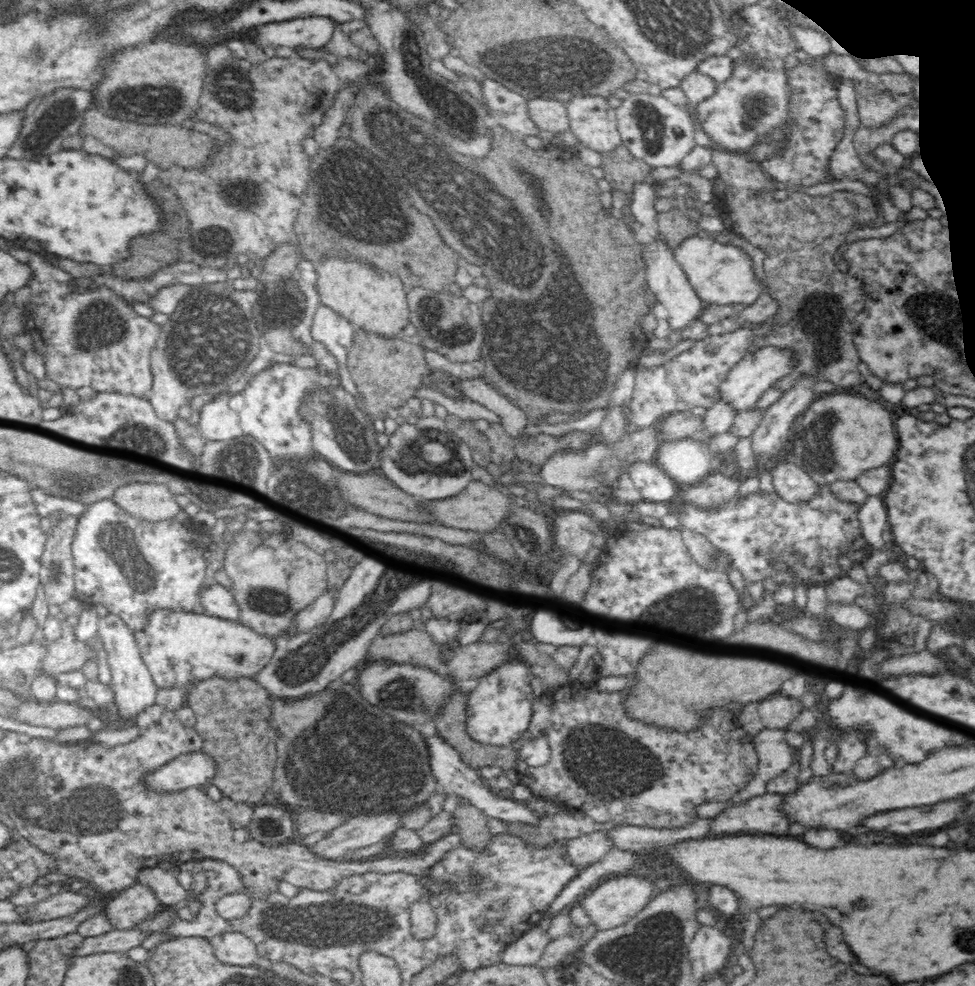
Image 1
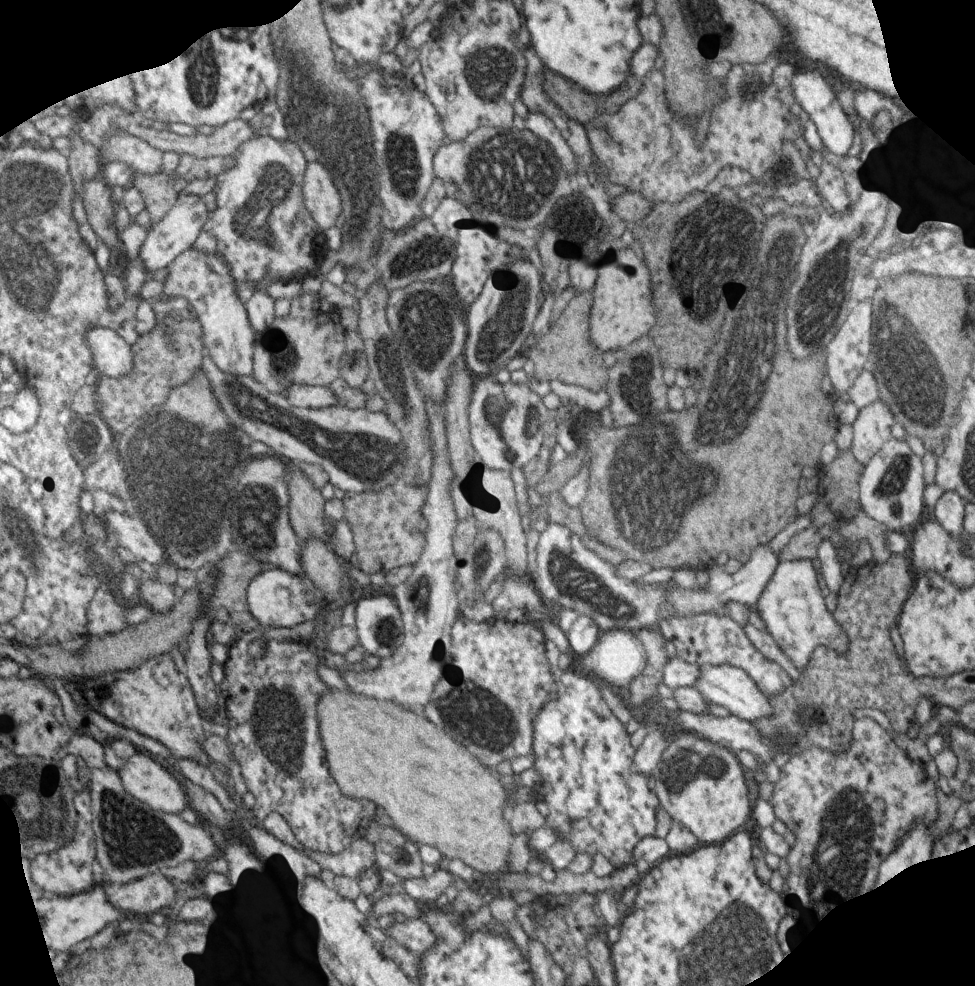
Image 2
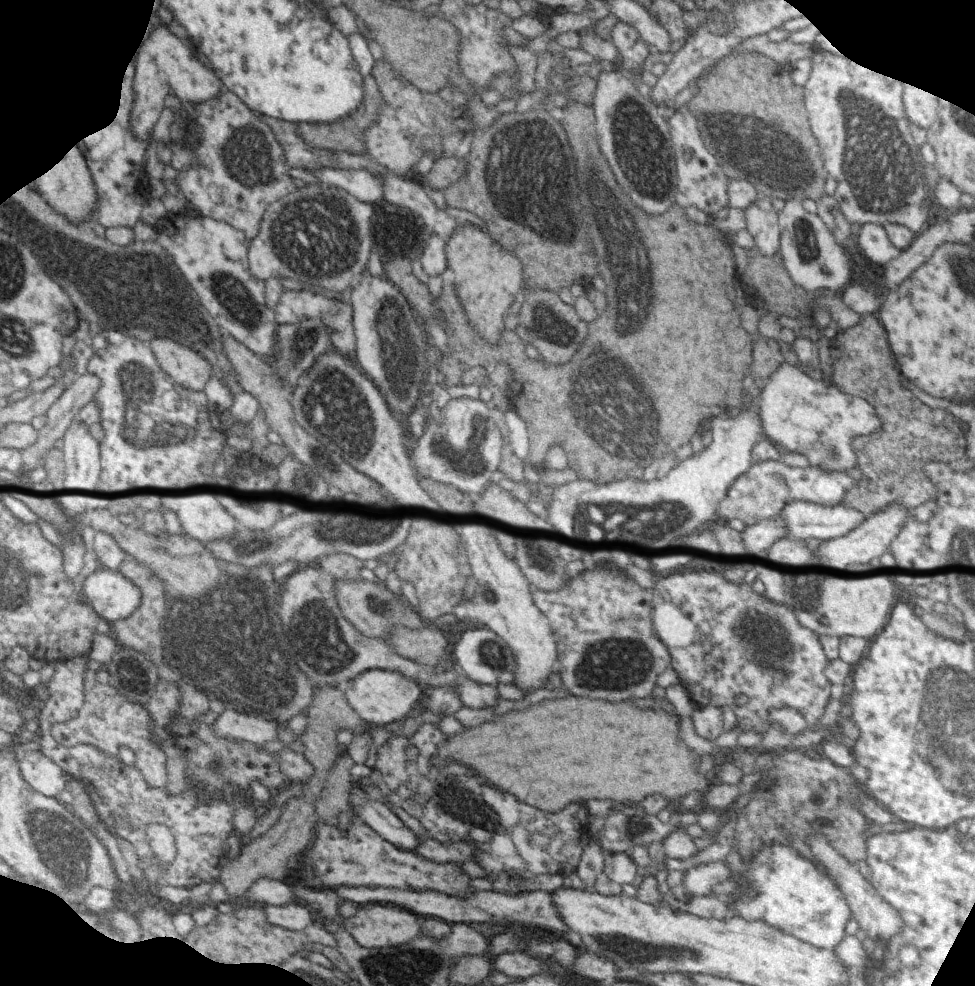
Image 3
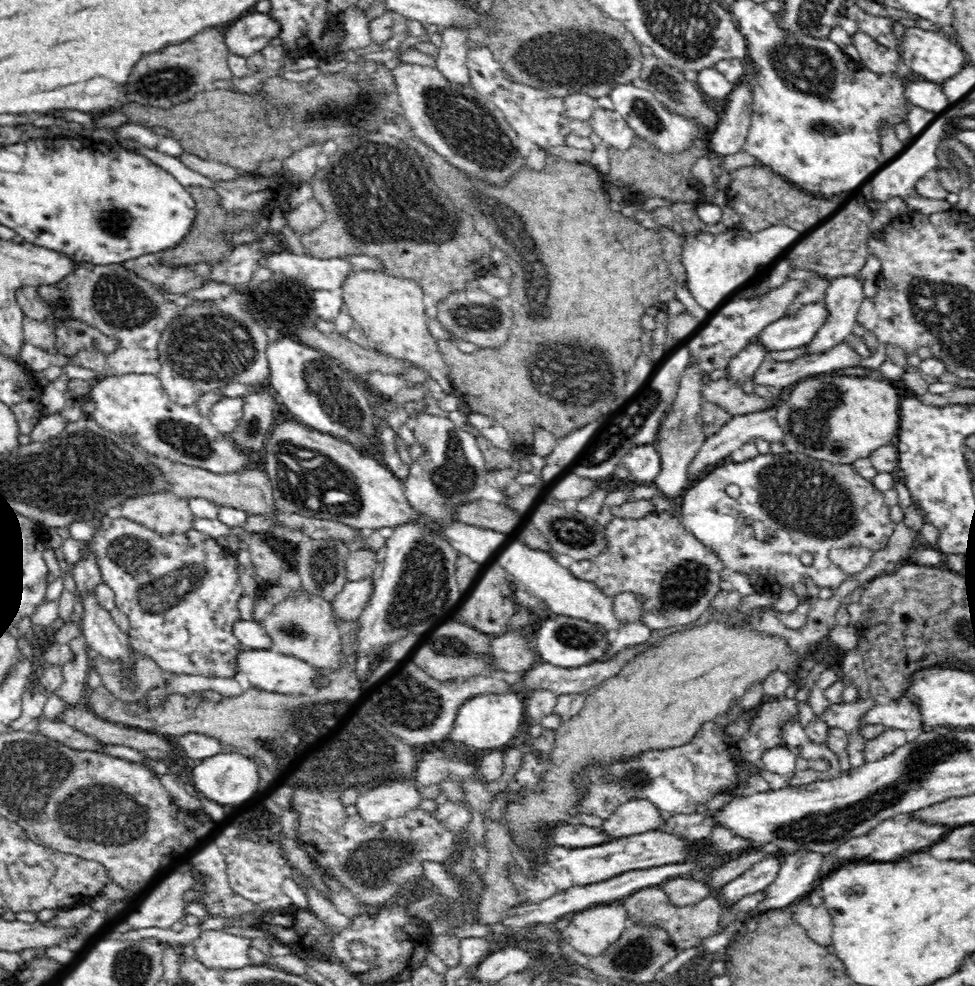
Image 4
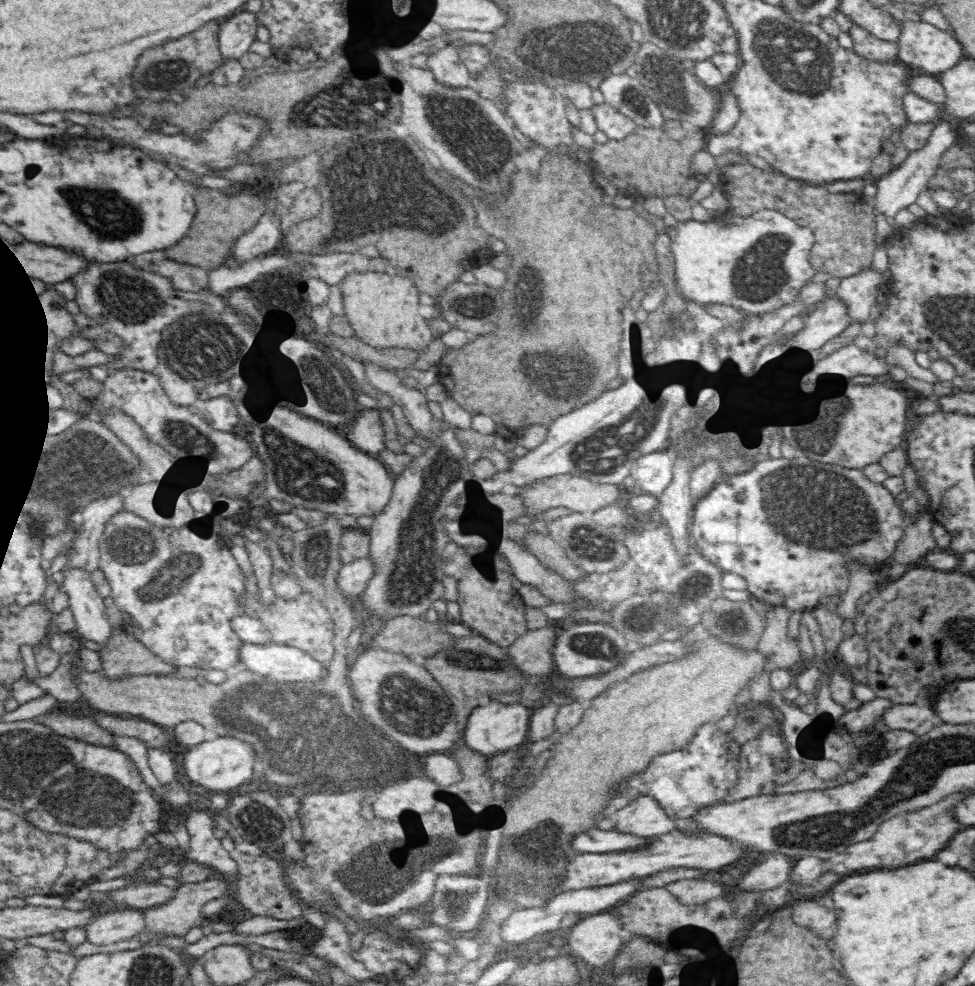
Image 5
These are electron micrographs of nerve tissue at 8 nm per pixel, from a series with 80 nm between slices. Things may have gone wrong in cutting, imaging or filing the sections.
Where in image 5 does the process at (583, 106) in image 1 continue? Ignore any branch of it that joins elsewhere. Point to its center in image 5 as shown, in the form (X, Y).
(615, 126)

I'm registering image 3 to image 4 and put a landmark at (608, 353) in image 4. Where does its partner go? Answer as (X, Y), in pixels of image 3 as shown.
(656, 420)

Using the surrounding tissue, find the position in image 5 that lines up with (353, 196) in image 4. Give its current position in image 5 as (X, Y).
(348, 191)

